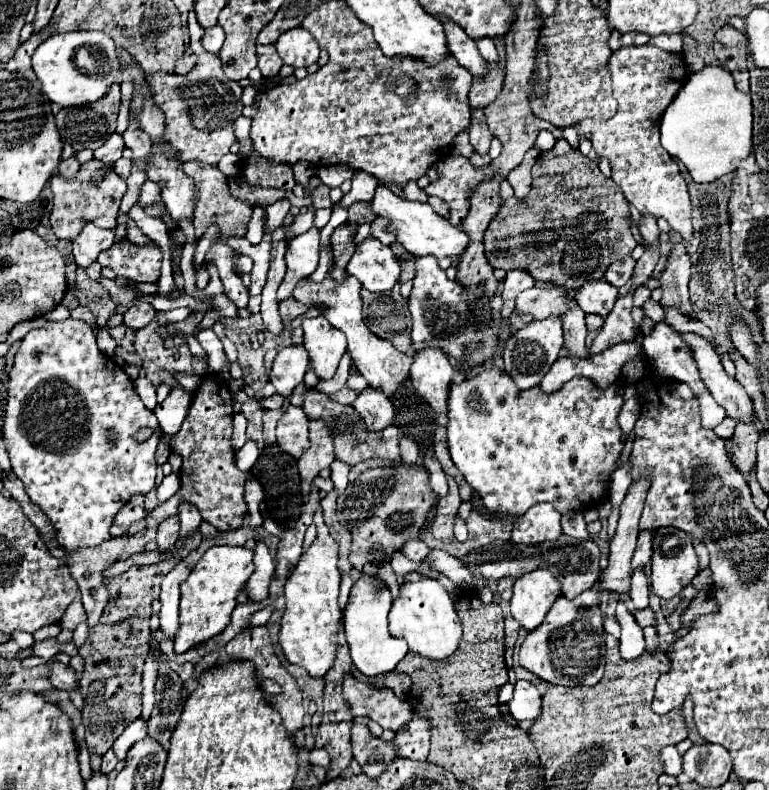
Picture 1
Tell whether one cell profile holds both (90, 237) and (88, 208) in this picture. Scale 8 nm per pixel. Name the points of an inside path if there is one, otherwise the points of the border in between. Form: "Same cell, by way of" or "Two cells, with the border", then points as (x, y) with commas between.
Two cells, with the border (72, 242), (88, 223), (97, 225), (102, 229), (115, 230)

